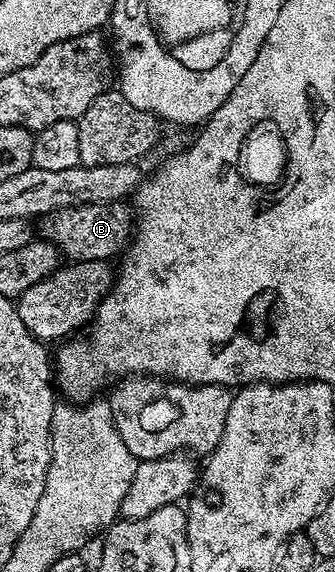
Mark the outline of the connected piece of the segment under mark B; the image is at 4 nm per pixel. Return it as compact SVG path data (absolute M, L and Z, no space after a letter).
M121 202L112 204L76 204L60 208L44 221L44 235L56 245L59 253L73 262L82 260L112 261L124 253L135 228L135 212Z

